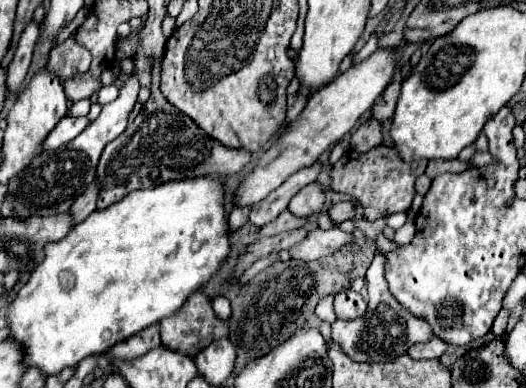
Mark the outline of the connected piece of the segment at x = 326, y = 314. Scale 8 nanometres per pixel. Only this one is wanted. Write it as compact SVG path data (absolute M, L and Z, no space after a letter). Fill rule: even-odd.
M333 295L329 297L323 297L317 307L315 307L315 313L319 319L327 321L327 323L333 323L335 321L335 311L333 311Z

